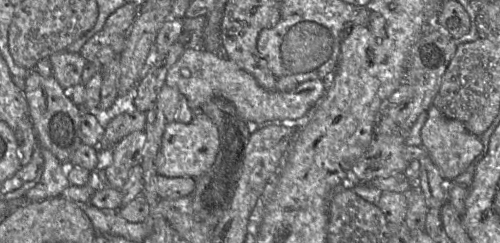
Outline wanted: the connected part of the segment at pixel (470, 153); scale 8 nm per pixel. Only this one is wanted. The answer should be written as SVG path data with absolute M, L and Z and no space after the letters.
M431 105L426 114L427 119L421 129L422 146L405 145L402 150L402 157L410 162L419 156L419 152L425 149L445 182L450 183L482 153L483 144L479 136L468 132L460 121L446 118L435 106Z

